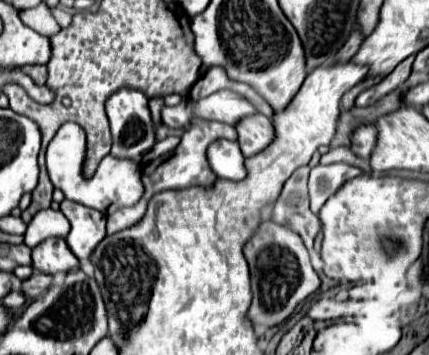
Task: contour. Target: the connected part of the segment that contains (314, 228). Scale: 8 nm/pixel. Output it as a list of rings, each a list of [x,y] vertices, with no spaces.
[[[309,166],[297,168],[293,176],[285,182],[283,192],[273,208],[273,220],[277,224],[283,224],[295,230],[303,238],[307,250],[313,248],[313,240],[321,230],[319,216],[315,216],[309,210],[309,194],[307,194],[309,172],[311,172]]]

